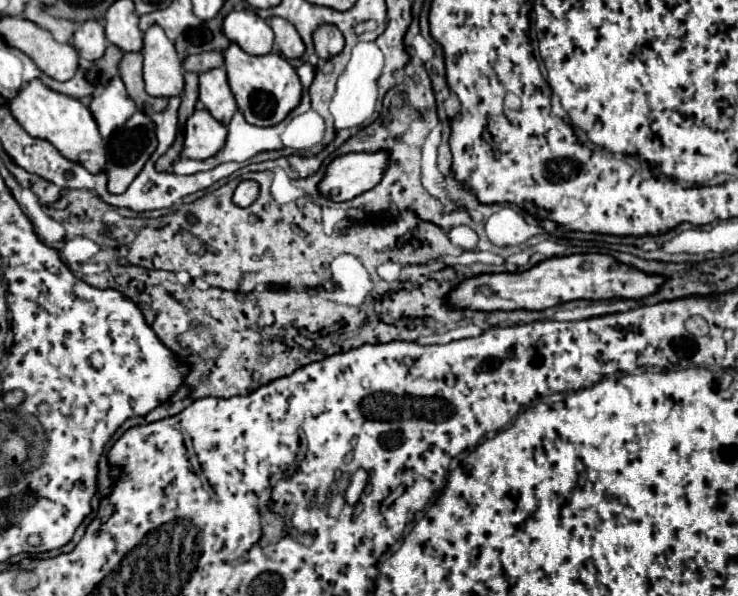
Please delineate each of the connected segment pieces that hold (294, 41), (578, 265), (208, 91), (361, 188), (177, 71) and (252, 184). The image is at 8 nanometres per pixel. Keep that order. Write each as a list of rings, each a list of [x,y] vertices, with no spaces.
[[[273,17],[269,21],[273,33],[275,33],[275,43],[281,47],[281,53],[285,57],[301,57],[305,51],[305,45],[297,33],[297,29],[293,29],[293,25],[289,25],[289,21],[281,19],[281,17]]]
[[[587,253],[569,257],[551,257],[523,273],[485,273],[469,277],[449,293],[449,305],[453,309],[477,309],[477,311],[513,311],[529,309],[541,311],[547,307],[563,305],[567,301],[607,301],[607,299],[641,299],[655,293],[663,283],[663,277],[641,273],[615,261],[611,255]]]
[[[223,67],[205,71],[199,75],[198,102],[223,125],[227,125],[231,121],[231,117],[237,111],[237,103],[229,89],[227,73]]]
[[[385,151],[335,157],[319,181],[317,191],[337,203],[351,201],[381,181],[387,161],[389,157]]]
[[[159,25],[145,31],[143,47],[145,91],[153,97],[173,97],[183,91],[183,67],[173,41],[165,37]]]
[[[241,181],[239,187],[235,189],[233,201],[239,207],[249,207],[257,197],[259,197],[259,183],[257,181]]]

